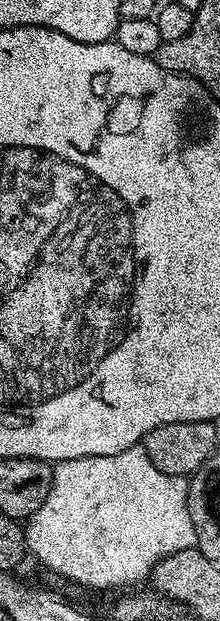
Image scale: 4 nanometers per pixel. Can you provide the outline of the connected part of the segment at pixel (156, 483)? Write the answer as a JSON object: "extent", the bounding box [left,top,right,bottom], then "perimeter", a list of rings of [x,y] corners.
{"extent":[25,445,196,590],"perimeter":[[[142,445],[130,446],[125,448],[125,452],[117,452],[113,456],[89,456],[56,462],[53,466],[53,484],[49,488],[49,496],[45,496],[45,504],[41,504],[41,508],[37,508],[37,512],[33,512],[33,516],[25,522],[28,551],[36,550],[39,553],[40,562],[49,566],[55,573],[81,586],[92,586],[95,590],[111,590],[114,586],[131,586],[134,582],[146,583],[151,577],[152,570],[162,558],[173,552],[196,549],[193,520],[189,520],[187,507],[187,483],[188,479],[181,475],[166,475],[165,472],[159,472],[143,451]]]}

